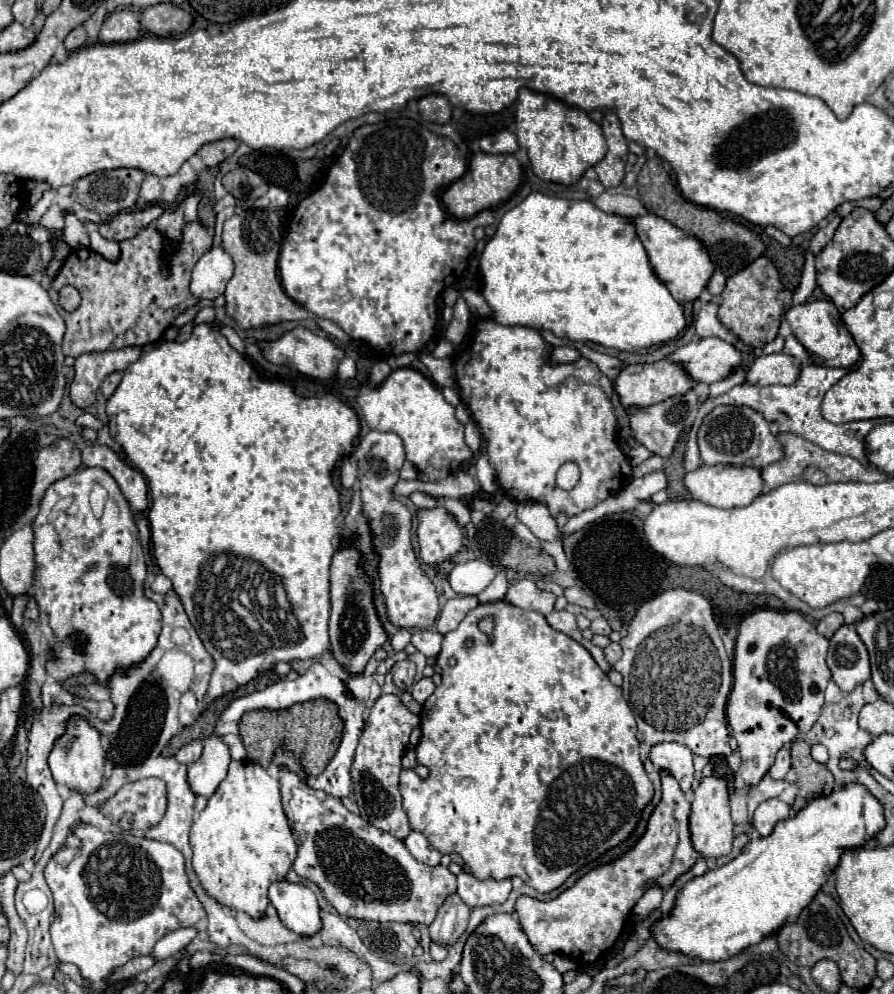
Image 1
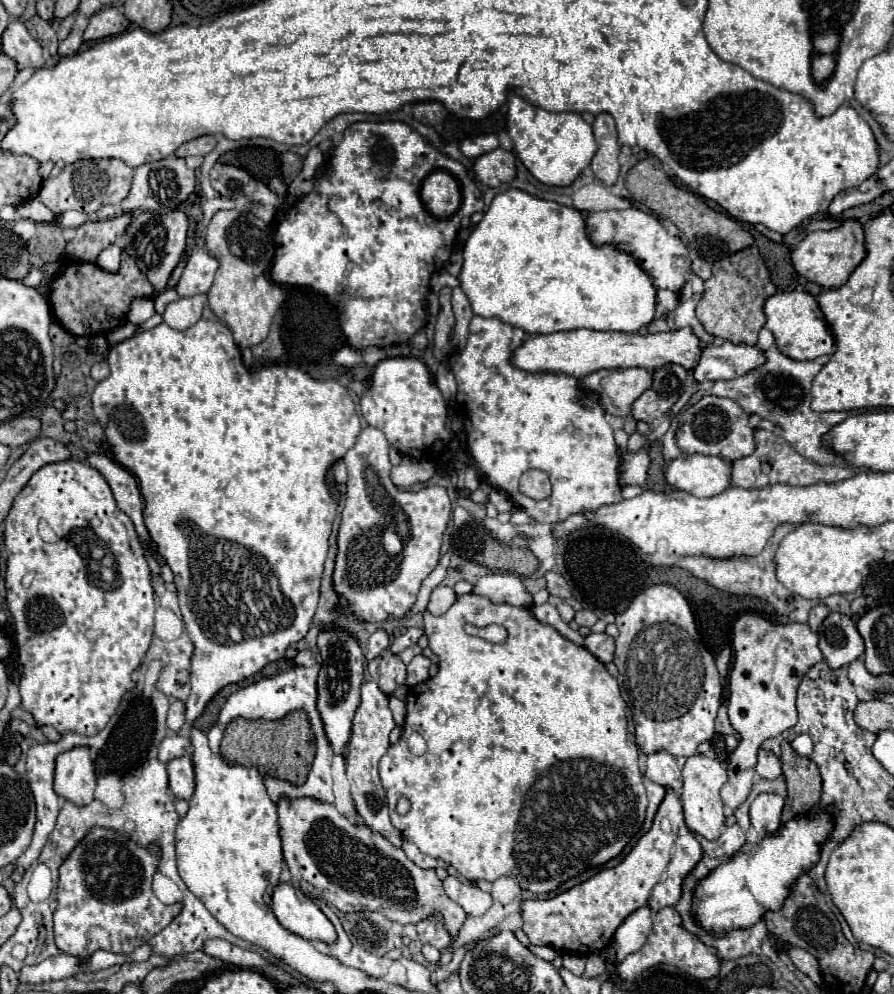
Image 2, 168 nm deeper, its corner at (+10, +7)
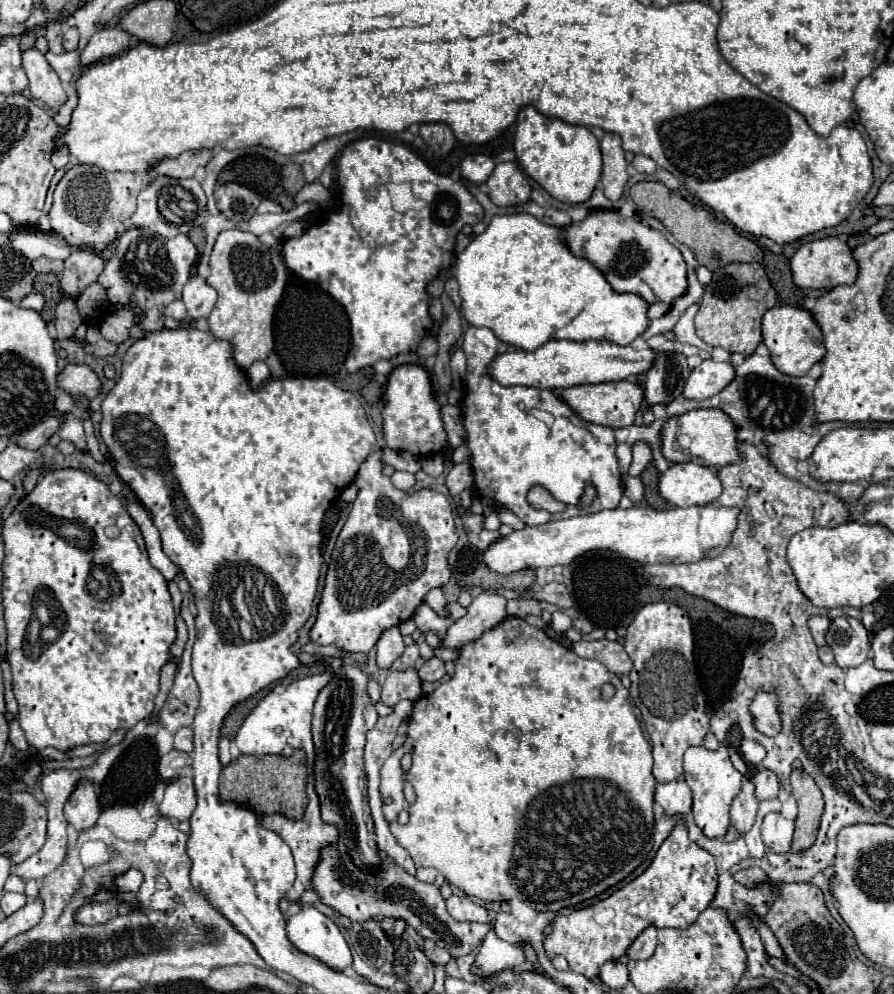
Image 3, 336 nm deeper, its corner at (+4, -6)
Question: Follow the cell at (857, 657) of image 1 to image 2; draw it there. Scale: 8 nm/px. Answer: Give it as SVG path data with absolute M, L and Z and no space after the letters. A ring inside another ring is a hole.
M831 612L819 626L819 648L831 668L845 666L865 652L855 622L841 612Z

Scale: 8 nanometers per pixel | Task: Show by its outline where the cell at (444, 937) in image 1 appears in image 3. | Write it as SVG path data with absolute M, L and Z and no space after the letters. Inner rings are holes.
M425 941L425 955L429 957L429 961L433 961L435 965L447 965L451 961L451 953L443 947L437 947L433 941Z

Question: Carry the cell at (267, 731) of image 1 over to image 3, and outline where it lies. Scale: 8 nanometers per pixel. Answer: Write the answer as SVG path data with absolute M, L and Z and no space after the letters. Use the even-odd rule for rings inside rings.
M295 749L291 757L239 755L227 767L223 767L219 793L223 801L249 803L257 811L257 815L283 813L289 819L301 819L305 813L305 801L307 801L305 785L307 785L307 753L303 749Z

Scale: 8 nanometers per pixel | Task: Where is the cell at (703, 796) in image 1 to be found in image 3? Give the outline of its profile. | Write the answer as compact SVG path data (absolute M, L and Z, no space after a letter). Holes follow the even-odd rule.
M721 745L717 751L707 751L705 747L689 747L685 751L683 765L685 765L683 779L693 791L693 811L691 813L693 813L695 823L701 827L705 837L721 839L727 833L727 827L729 827L729 805L731 805L731 799L741 791L741 781L743 781L743 775L729 761L729 747Z

